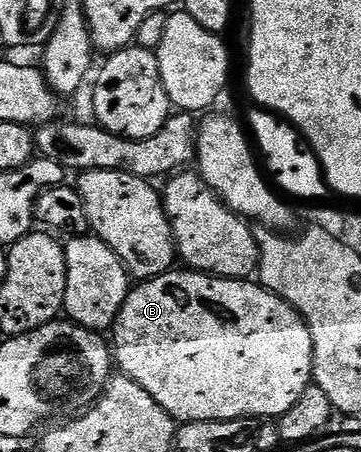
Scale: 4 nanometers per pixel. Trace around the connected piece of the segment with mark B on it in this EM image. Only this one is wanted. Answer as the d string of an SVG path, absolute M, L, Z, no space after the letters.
M172 268L166 274L140 281L132 285L126 300L121 304L121 312L115 318L113 327L113 362L119 366L126 377L131 378L176 423L186 424L188 422L232 422L238 418L249 418L252 420L278 420L305 392L305 388L312 385L313 375L313 340L309 336L309 328L305 320L294 308L283 298L279 298L273 292L266 290L262 284L255 280L244 280L242 278L216 278L214 274L201 274L190 268Z

